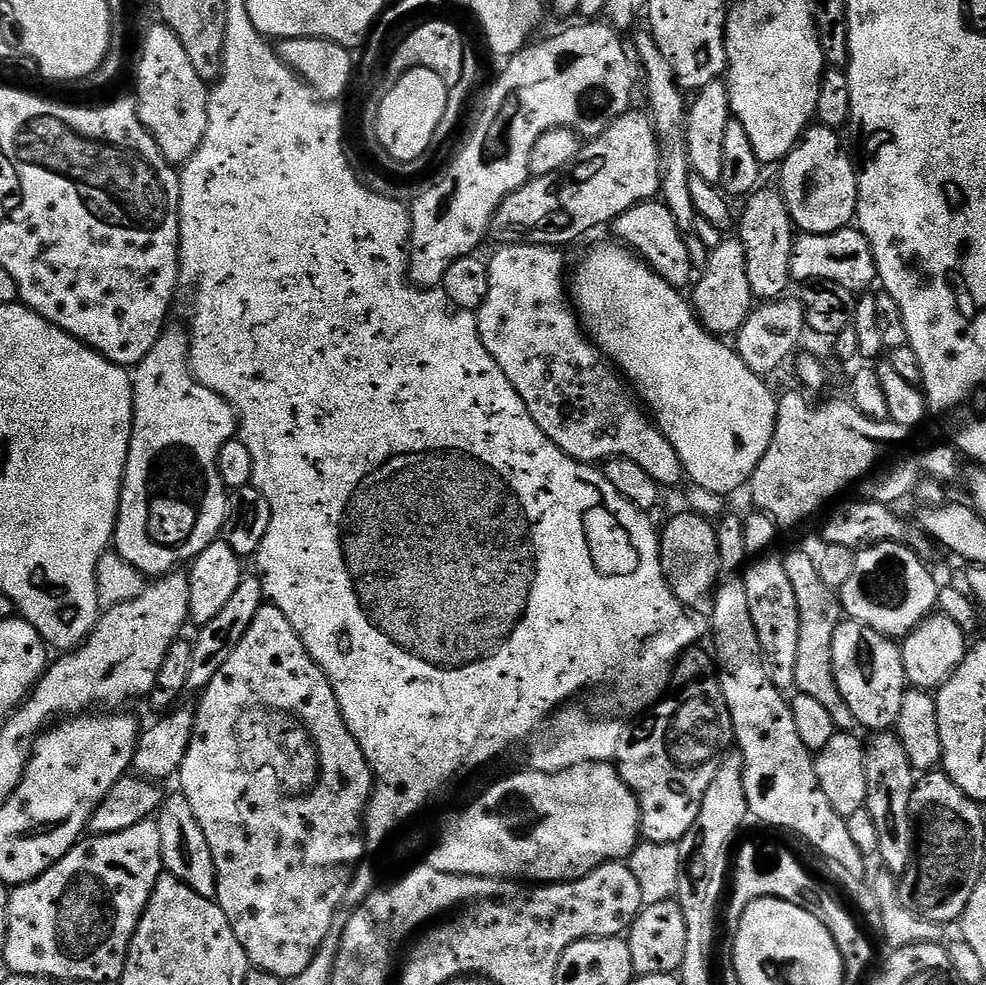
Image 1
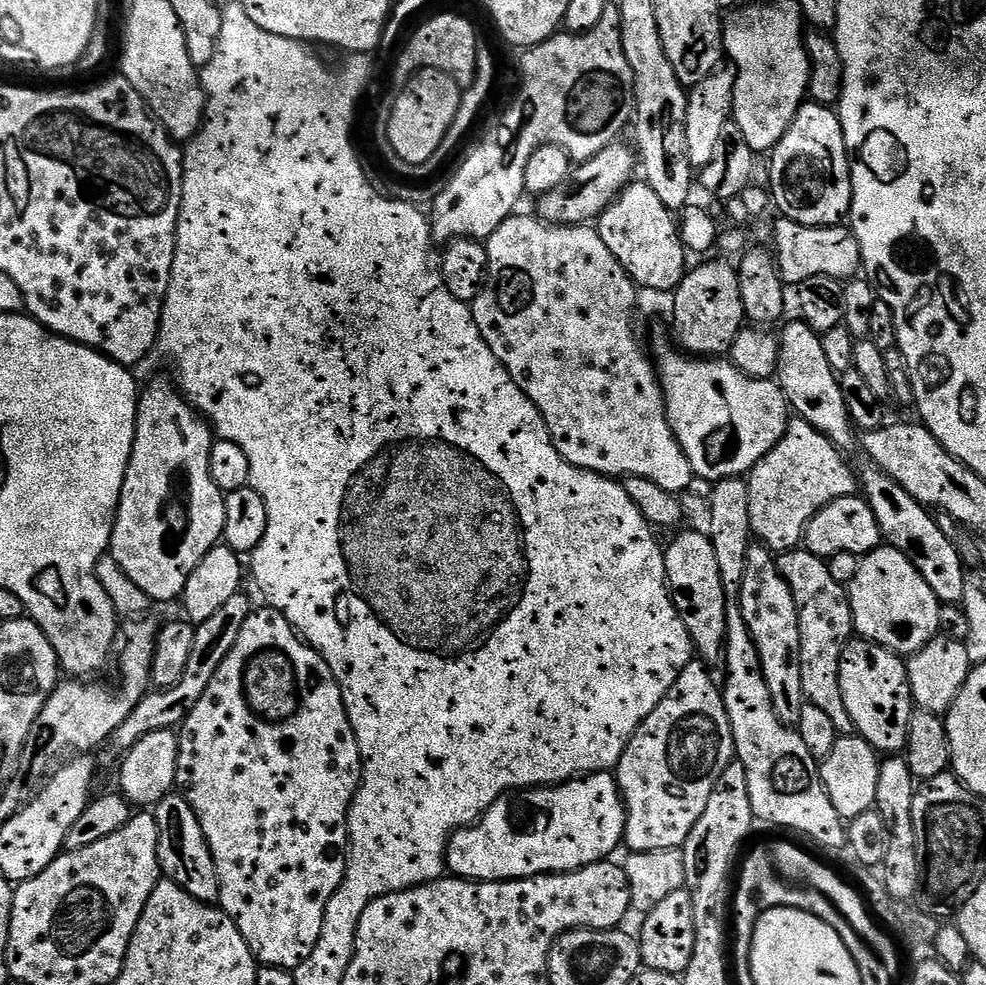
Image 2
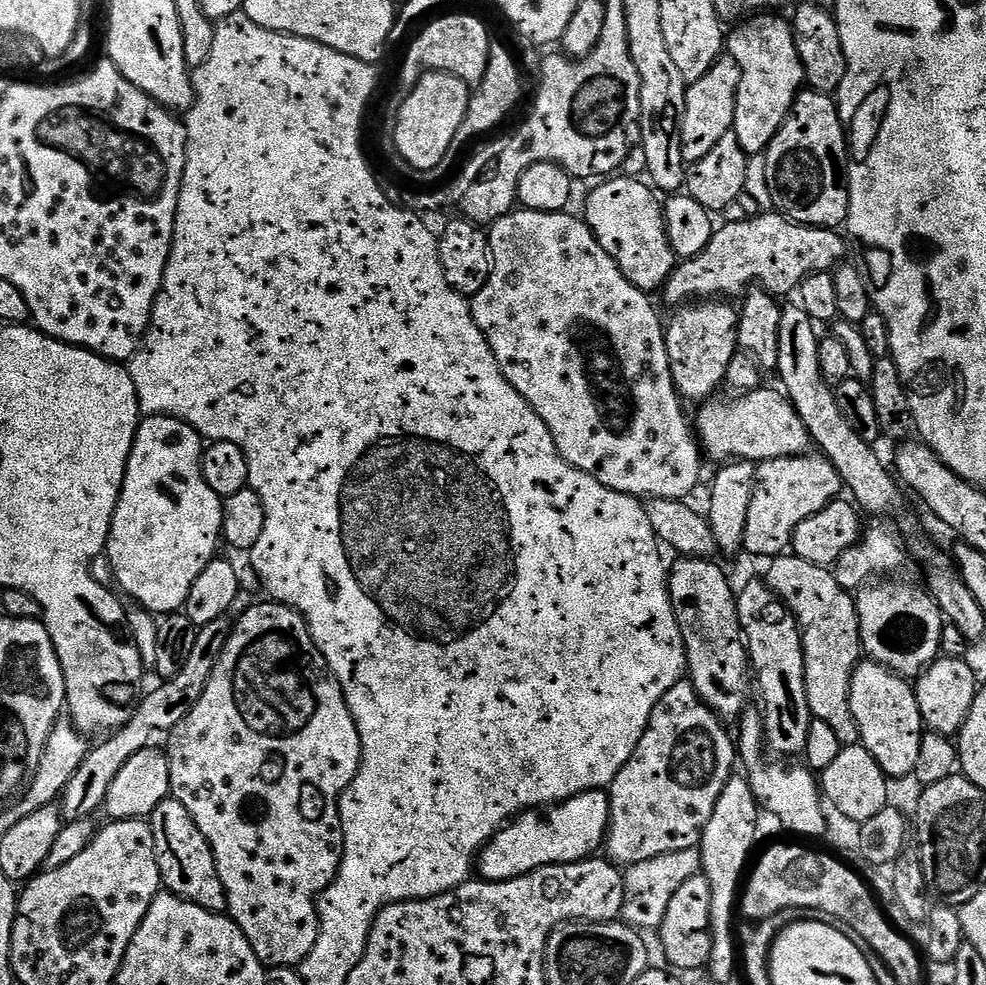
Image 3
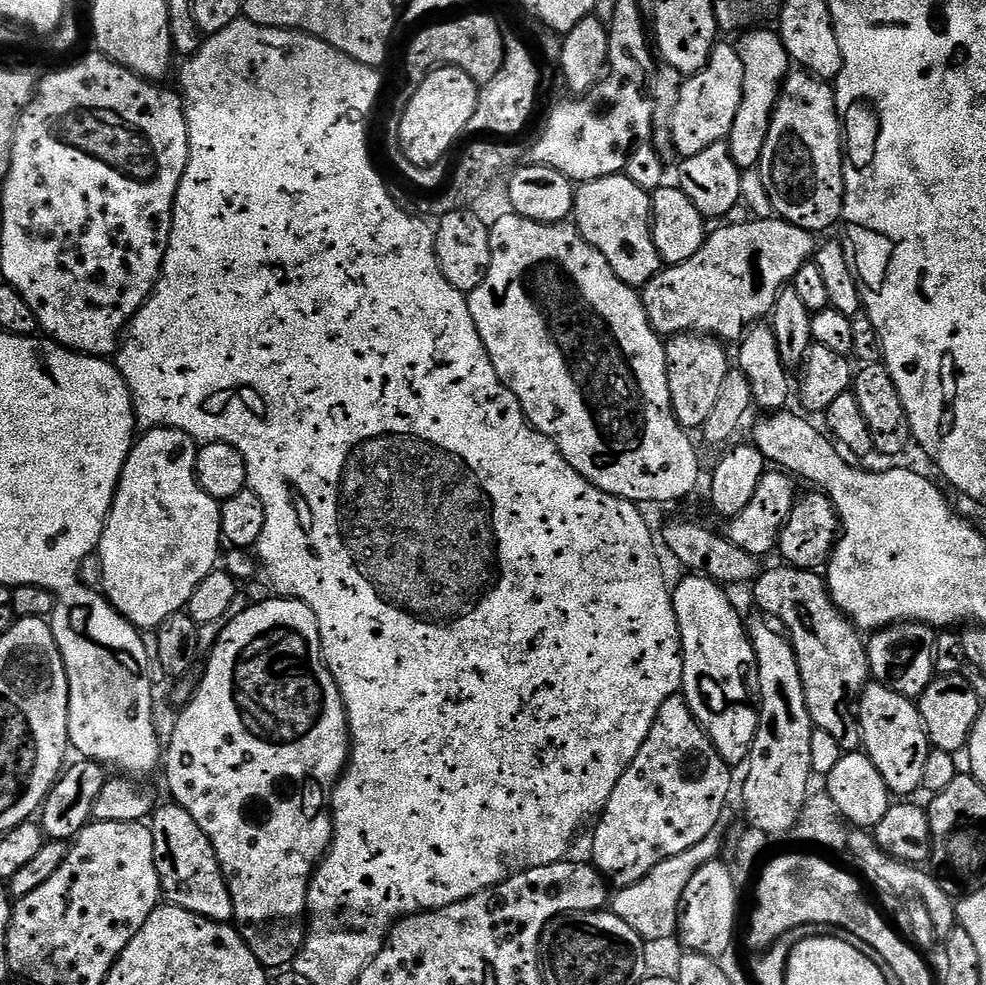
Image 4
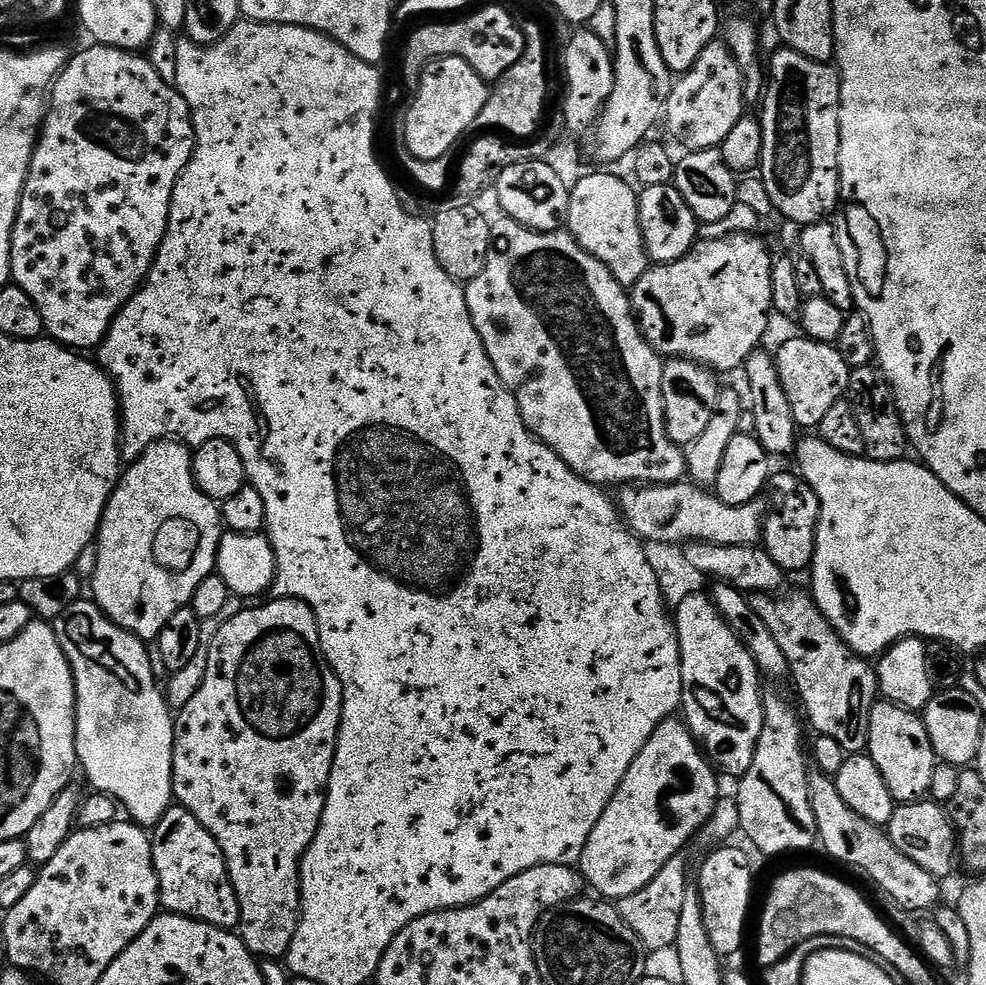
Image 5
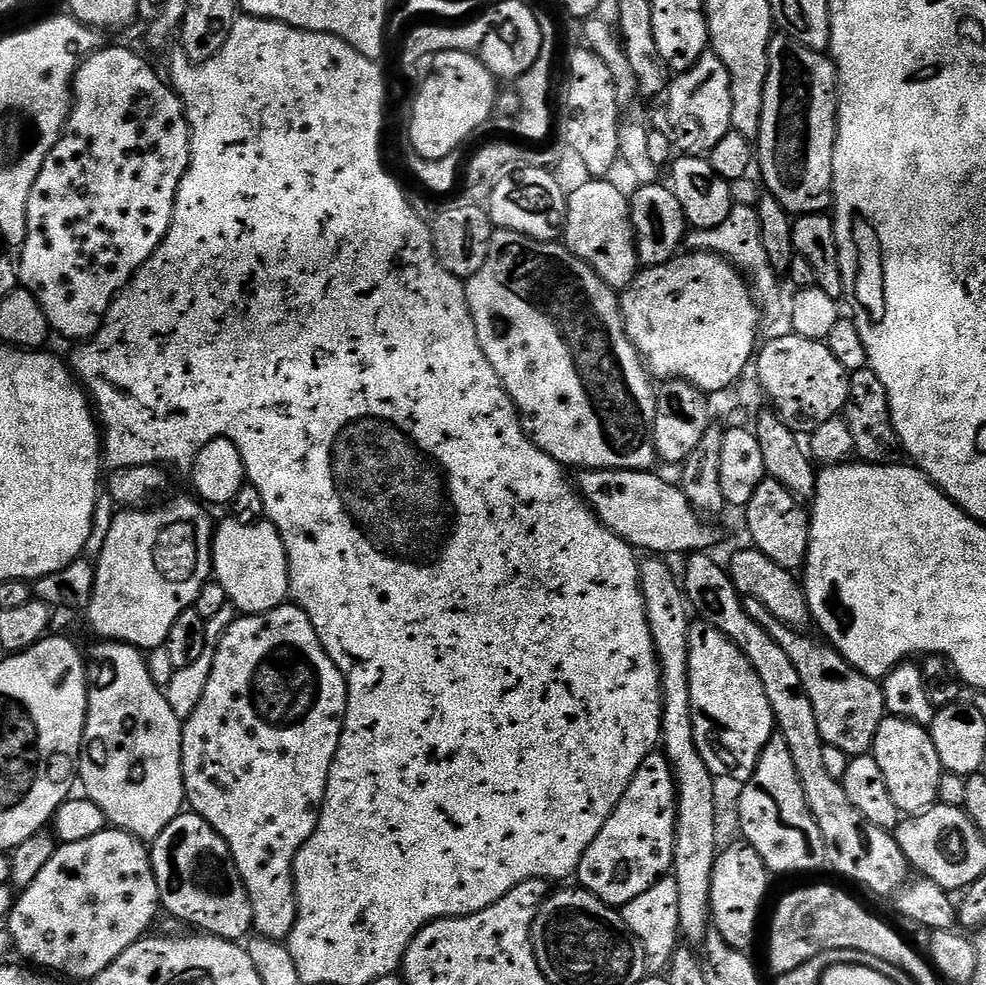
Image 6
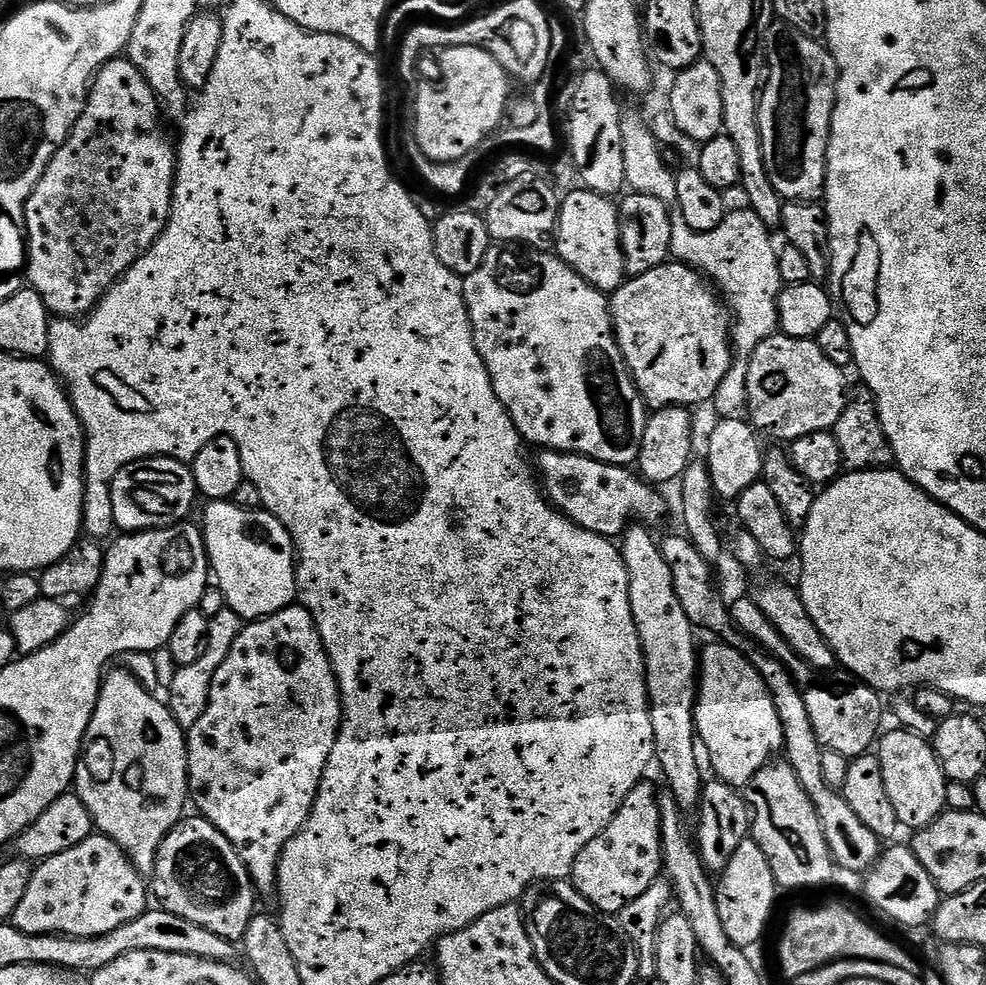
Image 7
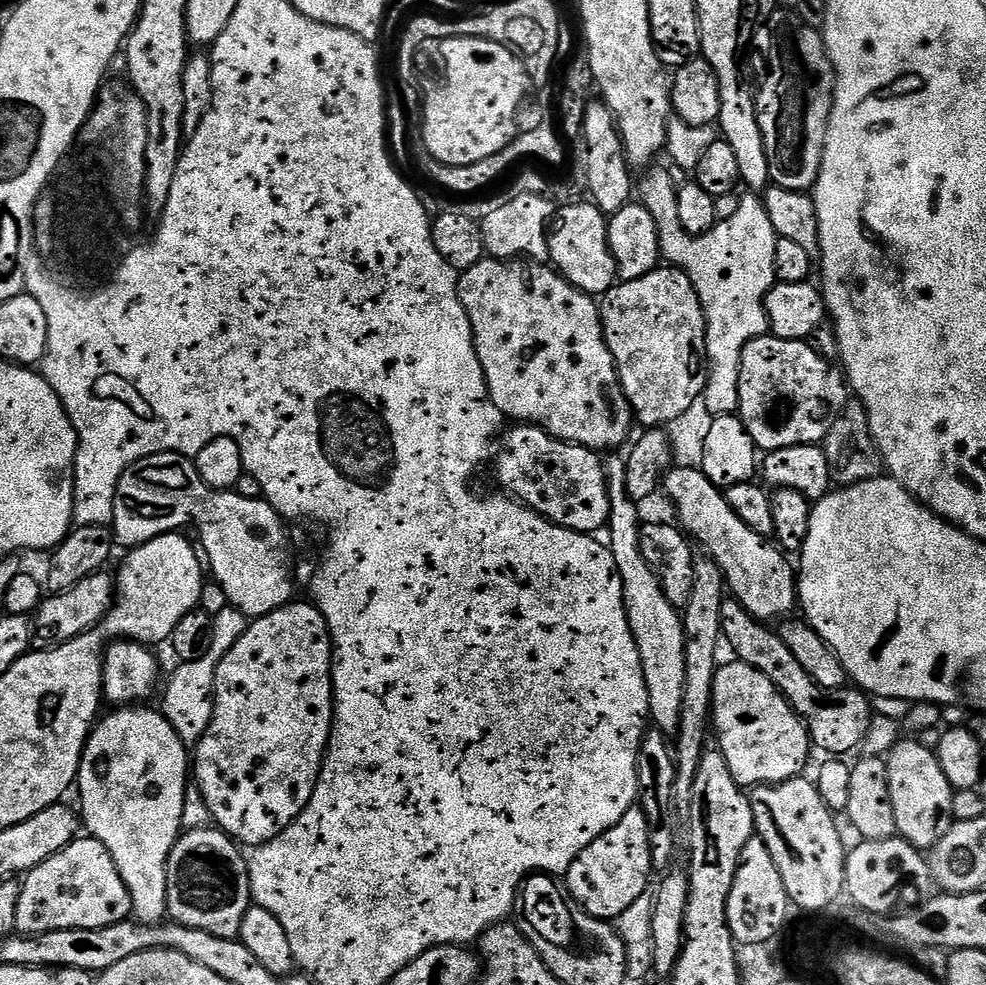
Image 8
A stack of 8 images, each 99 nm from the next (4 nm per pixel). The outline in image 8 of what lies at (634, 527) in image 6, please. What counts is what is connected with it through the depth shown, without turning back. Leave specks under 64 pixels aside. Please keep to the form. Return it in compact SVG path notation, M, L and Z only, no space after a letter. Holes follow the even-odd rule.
M521 423L509 427L503 433L504 445L495 453L496 480L507 495L532 508L539 516L545 516L563 528L575 532L596 534L607 525L610 514L610 498L608 497L608 480L604 477L604 466L599 456L591 448L583 448L580 444L567 444L564 440L555 440L544 428L534 424Z

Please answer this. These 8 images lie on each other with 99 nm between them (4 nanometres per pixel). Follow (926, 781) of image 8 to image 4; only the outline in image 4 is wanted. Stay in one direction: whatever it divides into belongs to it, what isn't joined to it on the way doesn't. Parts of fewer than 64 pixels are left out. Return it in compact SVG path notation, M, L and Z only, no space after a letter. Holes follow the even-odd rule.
M869 682L858 701L858 719L860 721L863 751L868 753L874 762L874 766L878 766L878 774L882 774L882 782L886 782L889 793L896 798L911 797L908 796L911 792L919 793L930 745L928 731L924 728L917 701L890 690L884 684Z

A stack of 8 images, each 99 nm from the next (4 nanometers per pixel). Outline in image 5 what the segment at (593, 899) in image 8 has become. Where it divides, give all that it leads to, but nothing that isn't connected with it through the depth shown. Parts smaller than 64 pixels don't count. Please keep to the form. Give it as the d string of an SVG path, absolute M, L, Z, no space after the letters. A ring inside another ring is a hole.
M680 718L663 720L650 734L650 742L642 746L638 758L630 762L630 770L626 770L626 778L618 786L614 798L602 810L602 818L598 818L598 826L590 830L590 838L582 850L582 858L578 871L588 884L593 888L597 897L608 902L618 902L630 894L638 894L666 862L675 856L681 855L684 847L692 840L692 835L699 833L704 824L712 817L716 801L722 795L720 784L716 781L718 772L704 755L695 736L688 729L687 723Z

